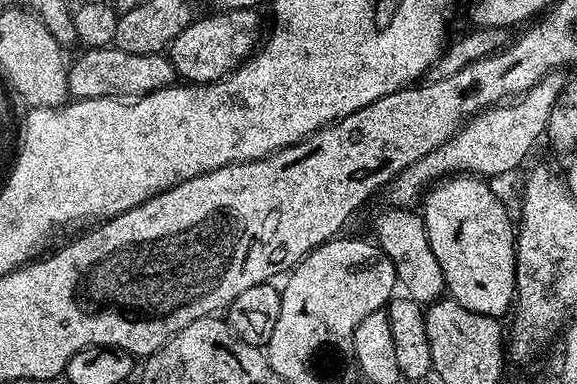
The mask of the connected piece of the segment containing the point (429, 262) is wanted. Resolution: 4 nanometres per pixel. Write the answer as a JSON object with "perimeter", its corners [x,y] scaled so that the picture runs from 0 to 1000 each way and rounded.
{"perimeter":[[[718,544],[674,547],[650,576],[646,620],[679,680],[695,755],[733,794],[768,776],[773,758],[769,711],[763,701],[763,680],[756,680],[756,659],[749,659],[749,638],[742,638],[742,607],[730,557]]]}

